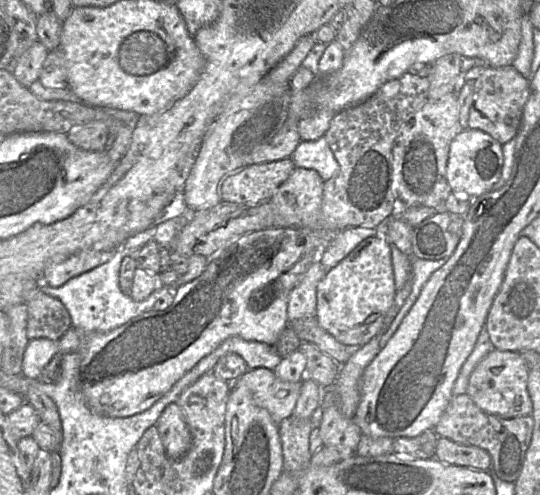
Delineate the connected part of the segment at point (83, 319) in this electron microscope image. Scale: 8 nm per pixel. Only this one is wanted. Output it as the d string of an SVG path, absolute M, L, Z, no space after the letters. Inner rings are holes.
M145 243L115 249L116 252L109 261L73 277L60 287L50 287L45 283L40 283L40 290L64 304L71 316L73 328L86 333L113 330L138 315L153 310L160 291L163 289L163 286L159 285L147 299L136 302L129 295L125 294L119 286L119 269L123 258L130 255L137 260L137 253Z

